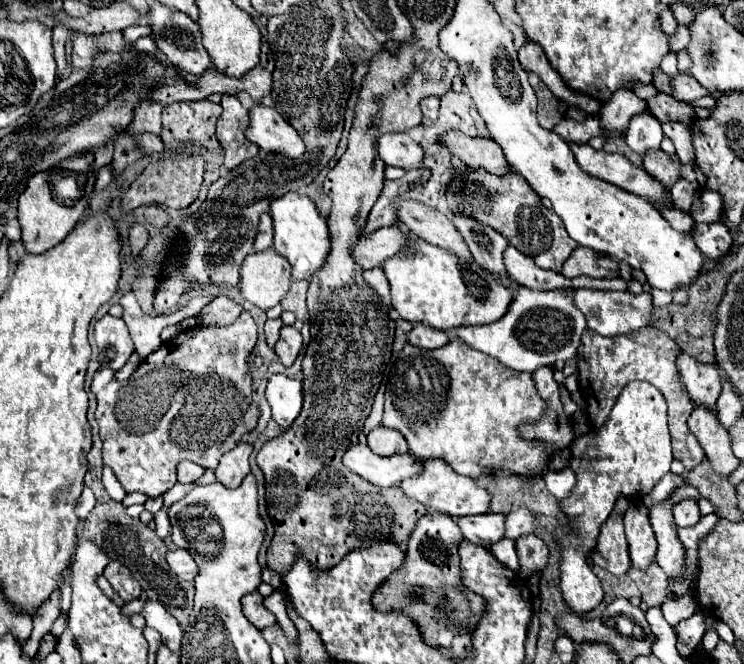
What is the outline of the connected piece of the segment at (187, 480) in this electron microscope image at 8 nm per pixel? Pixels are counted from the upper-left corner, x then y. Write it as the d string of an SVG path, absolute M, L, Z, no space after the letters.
M181 462L181 464L179 464L177 480L179 480L181 484L191 484L191 482L199 480L203 474L205 474L205 470L203 470L199 464L193 464L193 462Z

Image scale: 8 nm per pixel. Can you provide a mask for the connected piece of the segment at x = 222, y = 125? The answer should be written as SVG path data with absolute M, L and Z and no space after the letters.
M223 94L221 106L225 110L217 124L217 140L223 146L225 166L235 168L245 160L255 158L259 148L255 148L255 144L251 144L245 136L245 132L249 128L249 110L245 110L241 106L237 96Z

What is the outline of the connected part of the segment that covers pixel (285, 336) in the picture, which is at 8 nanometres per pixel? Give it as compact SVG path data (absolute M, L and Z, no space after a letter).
M293 326L281 328L281 338L275 344L275 354L279 356L283 366L291 366L295 362L299 350L301 350L301 344L303 344L303 338L297 328L293 328Z

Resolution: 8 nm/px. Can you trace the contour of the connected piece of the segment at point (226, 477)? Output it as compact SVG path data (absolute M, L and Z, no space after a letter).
M237 444L231 452L227 452L219 466L215 468L215 478L219 484L225 488L237 488L241 480L249 474L249 456L251 456L253 446L251 444Z

